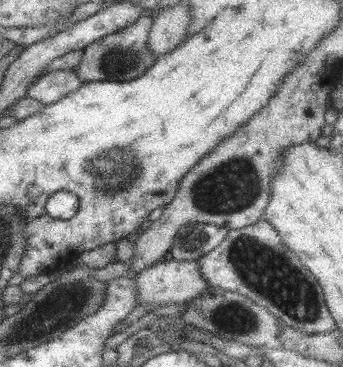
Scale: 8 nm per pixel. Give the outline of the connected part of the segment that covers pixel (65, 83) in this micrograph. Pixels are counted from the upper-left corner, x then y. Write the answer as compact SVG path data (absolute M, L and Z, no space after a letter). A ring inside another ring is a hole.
M54 70L41 75L30 87L27 96L49 105L82 86L76 70Z

